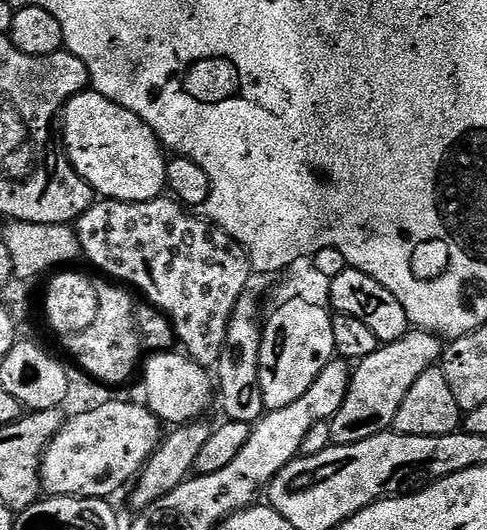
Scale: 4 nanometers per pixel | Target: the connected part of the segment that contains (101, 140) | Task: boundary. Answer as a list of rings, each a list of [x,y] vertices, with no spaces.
[[[86,90],[71,98],[63,113],[63,147],[73,169],[93,187],[98,197],[106,200],[122,200],[142,204],[156,200],[166,191],[167,152],[157,135],[131,110],[111,102],[103,94]]]

